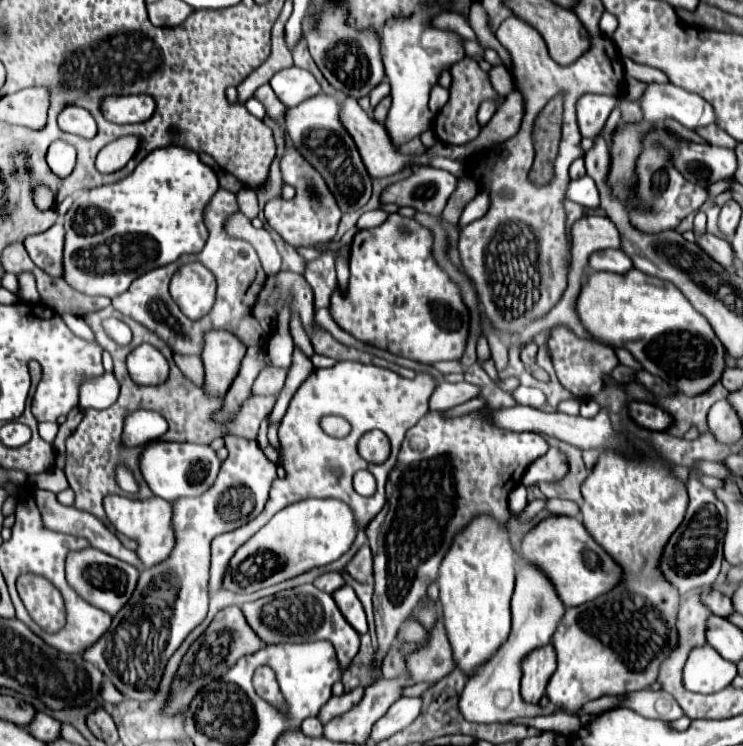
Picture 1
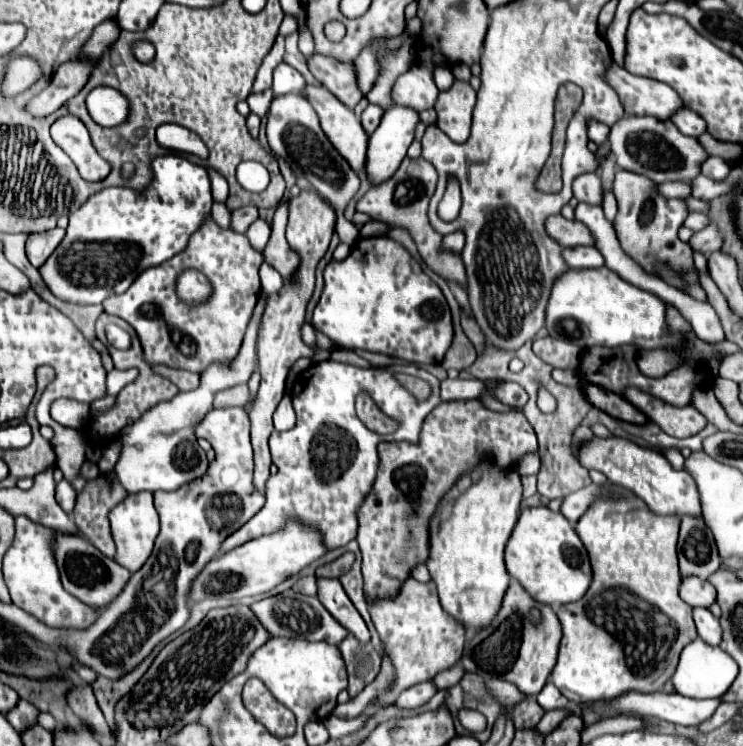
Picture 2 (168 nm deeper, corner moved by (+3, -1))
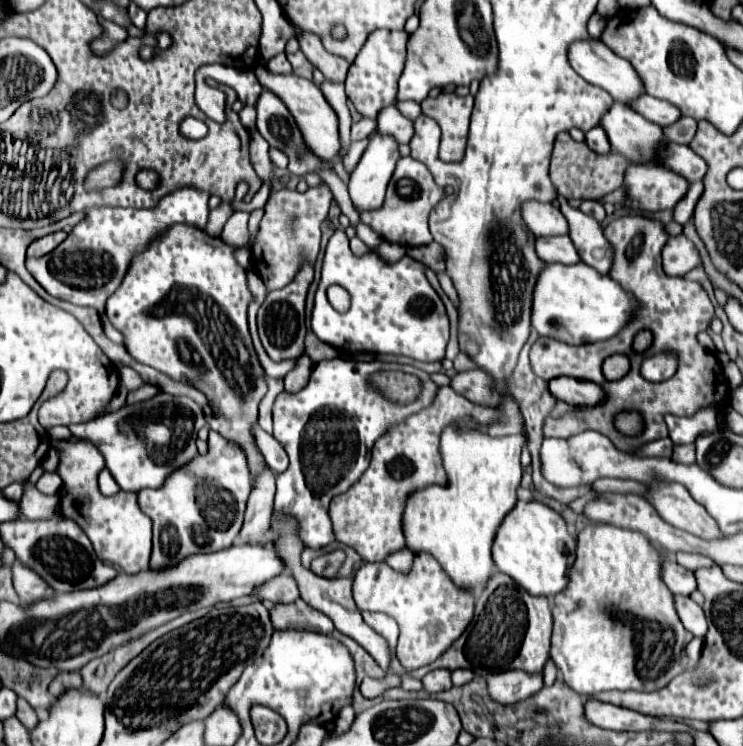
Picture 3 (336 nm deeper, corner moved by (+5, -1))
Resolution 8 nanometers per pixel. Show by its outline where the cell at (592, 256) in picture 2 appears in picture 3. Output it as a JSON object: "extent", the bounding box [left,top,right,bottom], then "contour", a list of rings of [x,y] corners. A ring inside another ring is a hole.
{"extent":[537,235,581,265],"contour":[[[569,235],[561,237],[537,237],[537,255],[545,263],[563,263],[575,265],[581,261]]]}

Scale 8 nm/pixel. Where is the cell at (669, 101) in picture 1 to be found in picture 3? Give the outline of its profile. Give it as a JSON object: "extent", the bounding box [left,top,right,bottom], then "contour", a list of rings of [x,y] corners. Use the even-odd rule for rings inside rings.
{"extent":[569,39,645,105],"contour":[[[589,39],[589,41],[577,41],[569,47],[569,63],[573,65],[573,69],[591,85],[597,85],[601,89],[605,89],[615,101],[629,105],[633,101],[637,101],[639,97],[645,95],[645,85],[641,81],[641,77],[637,75],[637,71],[633,69],[633,65],[621,57],[617,57],[603,41],[599,39]]]}

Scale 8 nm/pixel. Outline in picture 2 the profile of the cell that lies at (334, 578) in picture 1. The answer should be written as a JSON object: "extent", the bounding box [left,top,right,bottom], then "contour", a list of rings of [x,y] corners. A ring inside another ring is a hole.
{"extent":[291,577,317,595],"contour":[[[299,577],[291,589],[293,589],[293,591],[299,591],[299,593],[303,593],[303,595],[315,595],[315,593],[317,593],[315,577]]]}

